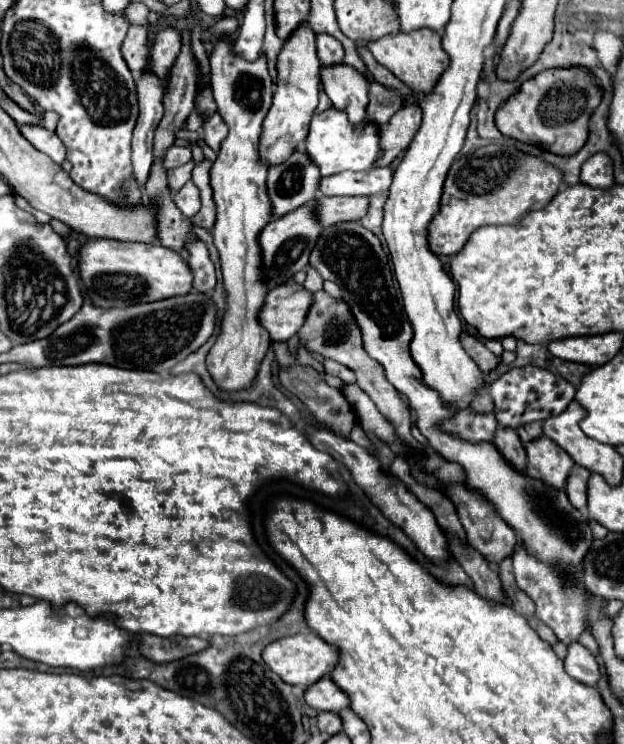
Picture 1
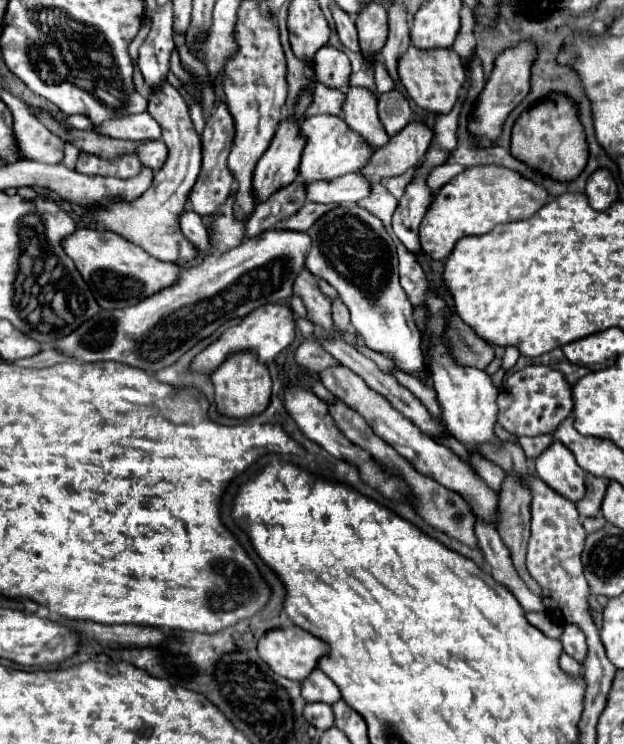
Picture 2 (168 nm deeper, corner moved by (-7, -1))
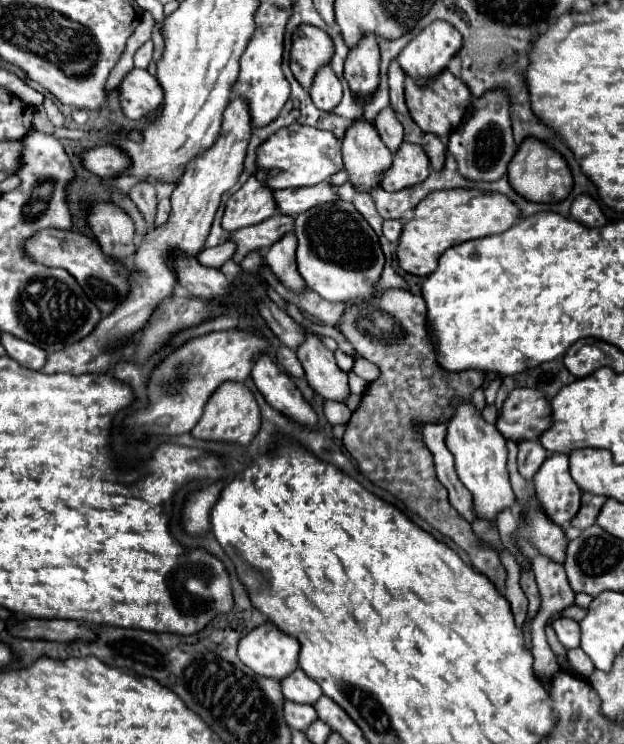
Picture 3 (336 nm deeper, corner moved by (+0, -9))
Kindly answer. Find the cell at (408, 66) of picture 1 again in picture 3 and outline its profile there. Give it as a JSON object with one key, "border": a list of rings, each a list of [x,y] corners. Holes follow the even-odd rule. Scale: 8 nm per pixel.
{"border":[[[443,71],[441,77],[431,81],[431,85],[427,85],[425,89],[417,87],[415,81],[411,81],[411,77],[405,77],[405,101],[413,121],[421,127],[423,133],[433,133],[437,137],[443,137],[453,133],[463,121],[467,109],[471,107],[471,91],[461,79],[453,77],[449,71]]]}

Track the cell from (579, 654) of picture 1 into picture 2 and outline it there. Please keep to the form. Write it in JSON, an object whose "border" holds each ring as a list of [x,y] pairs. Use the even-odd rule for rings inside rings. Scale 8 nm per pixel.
{"border":[[[566,625],[564,627],[564,633],[562,633],[562,645],[564,645],[564,651],[576,659],[580,665],[584,665],[586,661],[586,639],[582,635],[582,631],[576,627],[576,625]]]}

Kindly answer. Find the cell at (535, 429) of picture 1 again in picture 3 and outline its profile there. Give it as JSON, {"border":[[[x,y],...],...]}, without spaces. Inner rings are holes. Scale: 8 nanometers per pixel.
{"border":[[[523,441],[519,443],[519,473],[525,479],[533,479],[533,475],[539,471],[543,461],[547,459],[547,451],[537,441]]]}

